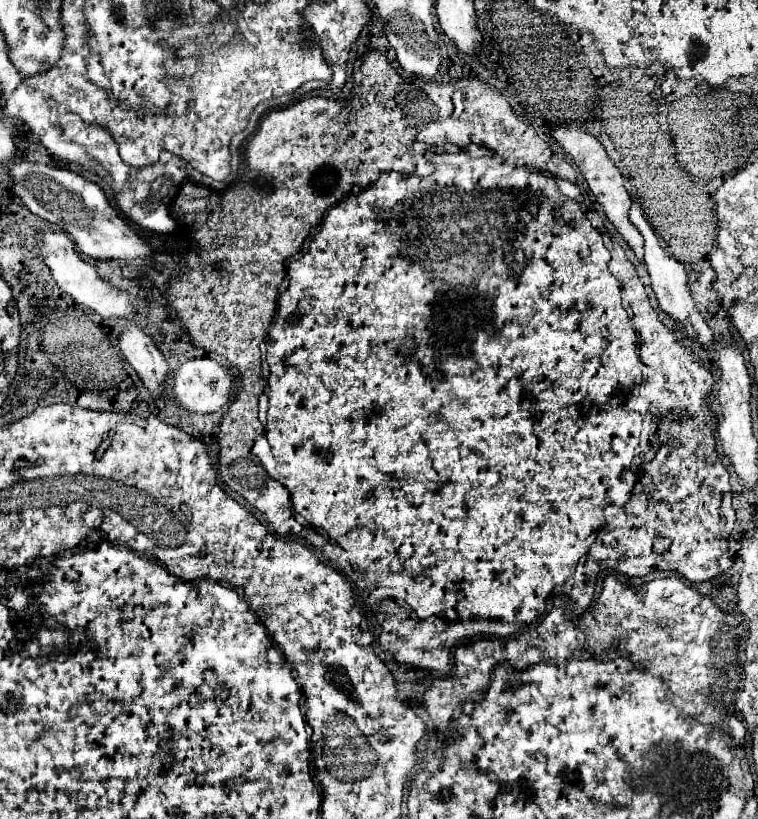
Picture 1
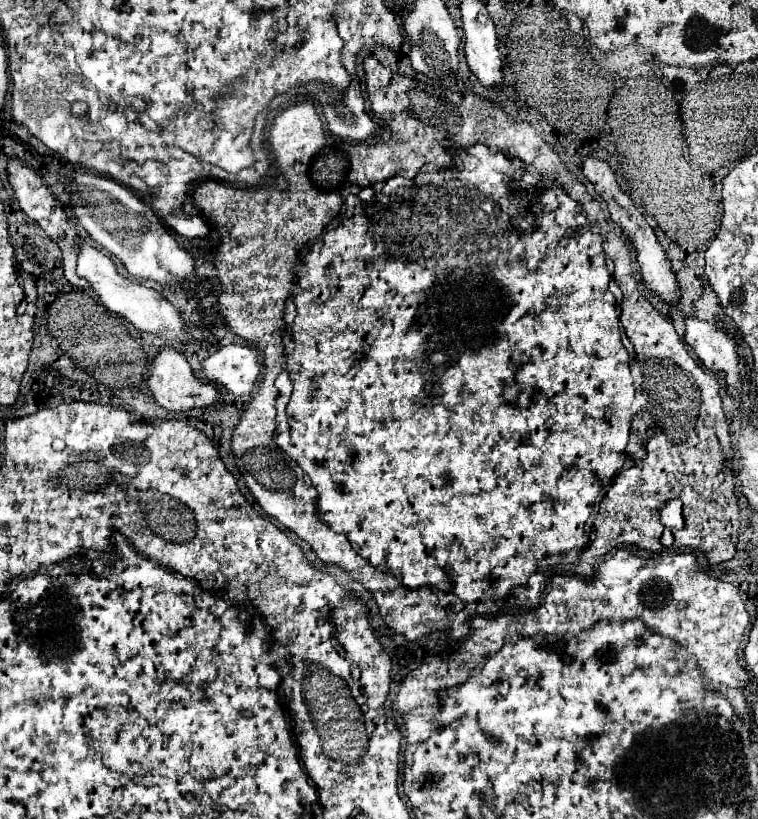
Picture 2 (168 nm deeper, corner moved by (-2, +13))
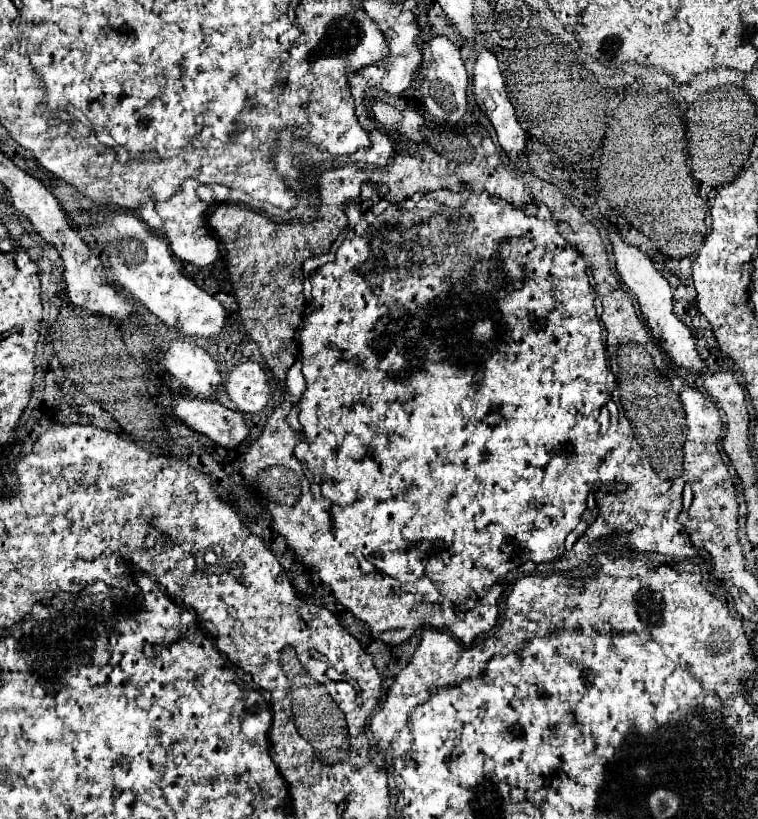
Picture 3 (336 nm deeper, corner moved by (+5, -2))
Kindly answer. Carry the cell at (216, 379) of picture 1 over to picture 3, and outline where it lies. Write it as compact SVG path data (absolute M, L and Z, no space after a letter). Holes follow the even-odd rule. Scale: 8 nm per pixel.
M241 363L229 371L225 391L243 413L259 413L271 399L271 375L259 363Z

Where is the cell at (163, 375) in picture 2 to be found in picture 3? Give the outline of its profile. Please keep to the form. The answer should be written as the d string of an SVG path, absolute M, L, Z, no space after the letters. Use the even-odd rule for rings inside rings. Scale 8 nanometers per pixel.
M177 395L173 413L187 427L207 435L225 449L237 449L251 431L241 411L227 409L219 401L203 401L195 395Z

